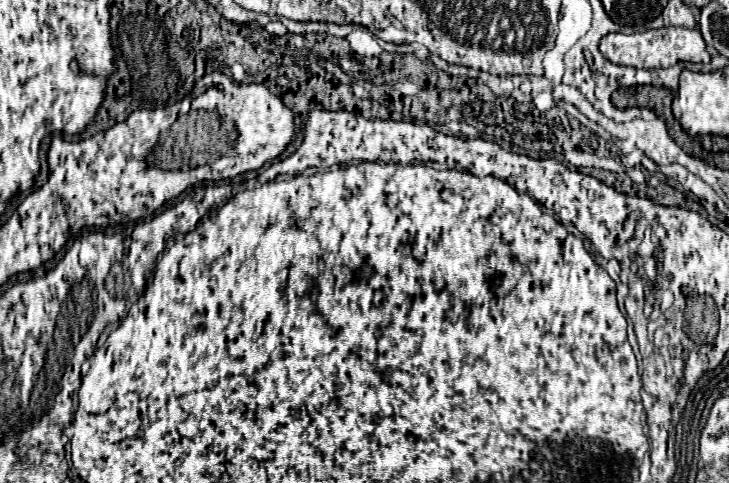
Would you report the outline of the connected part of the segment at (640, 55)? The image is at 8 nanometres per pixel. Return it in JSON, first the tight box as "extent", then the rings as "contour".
{"extent":[600,28,710,68],"contour":[[[660,28],[660,30],[646,30],[646,32],[636,32],[636,34],[608,34],[600,42],[600,52],[614,62],[622,66],[632,66],[632,68],[668,68],[674,66],[676,62],[710,62],[710,54],[706,50],[706,42],[698,30],[690,28]]]}

